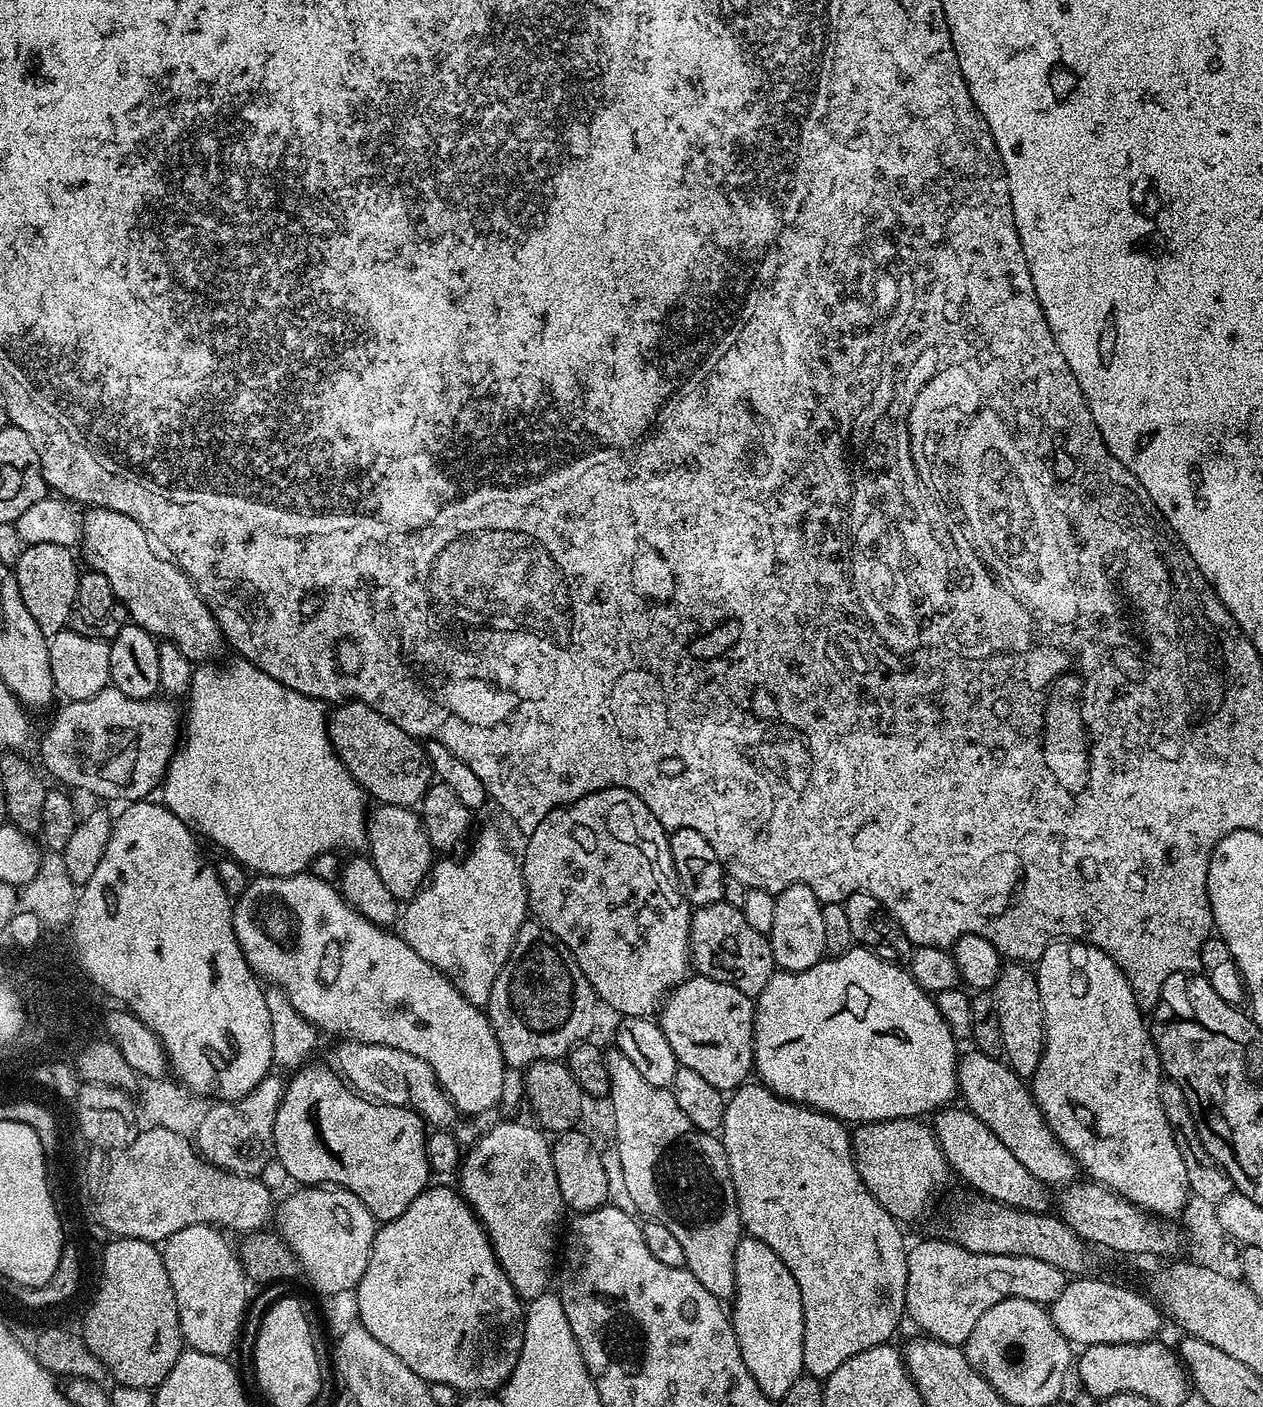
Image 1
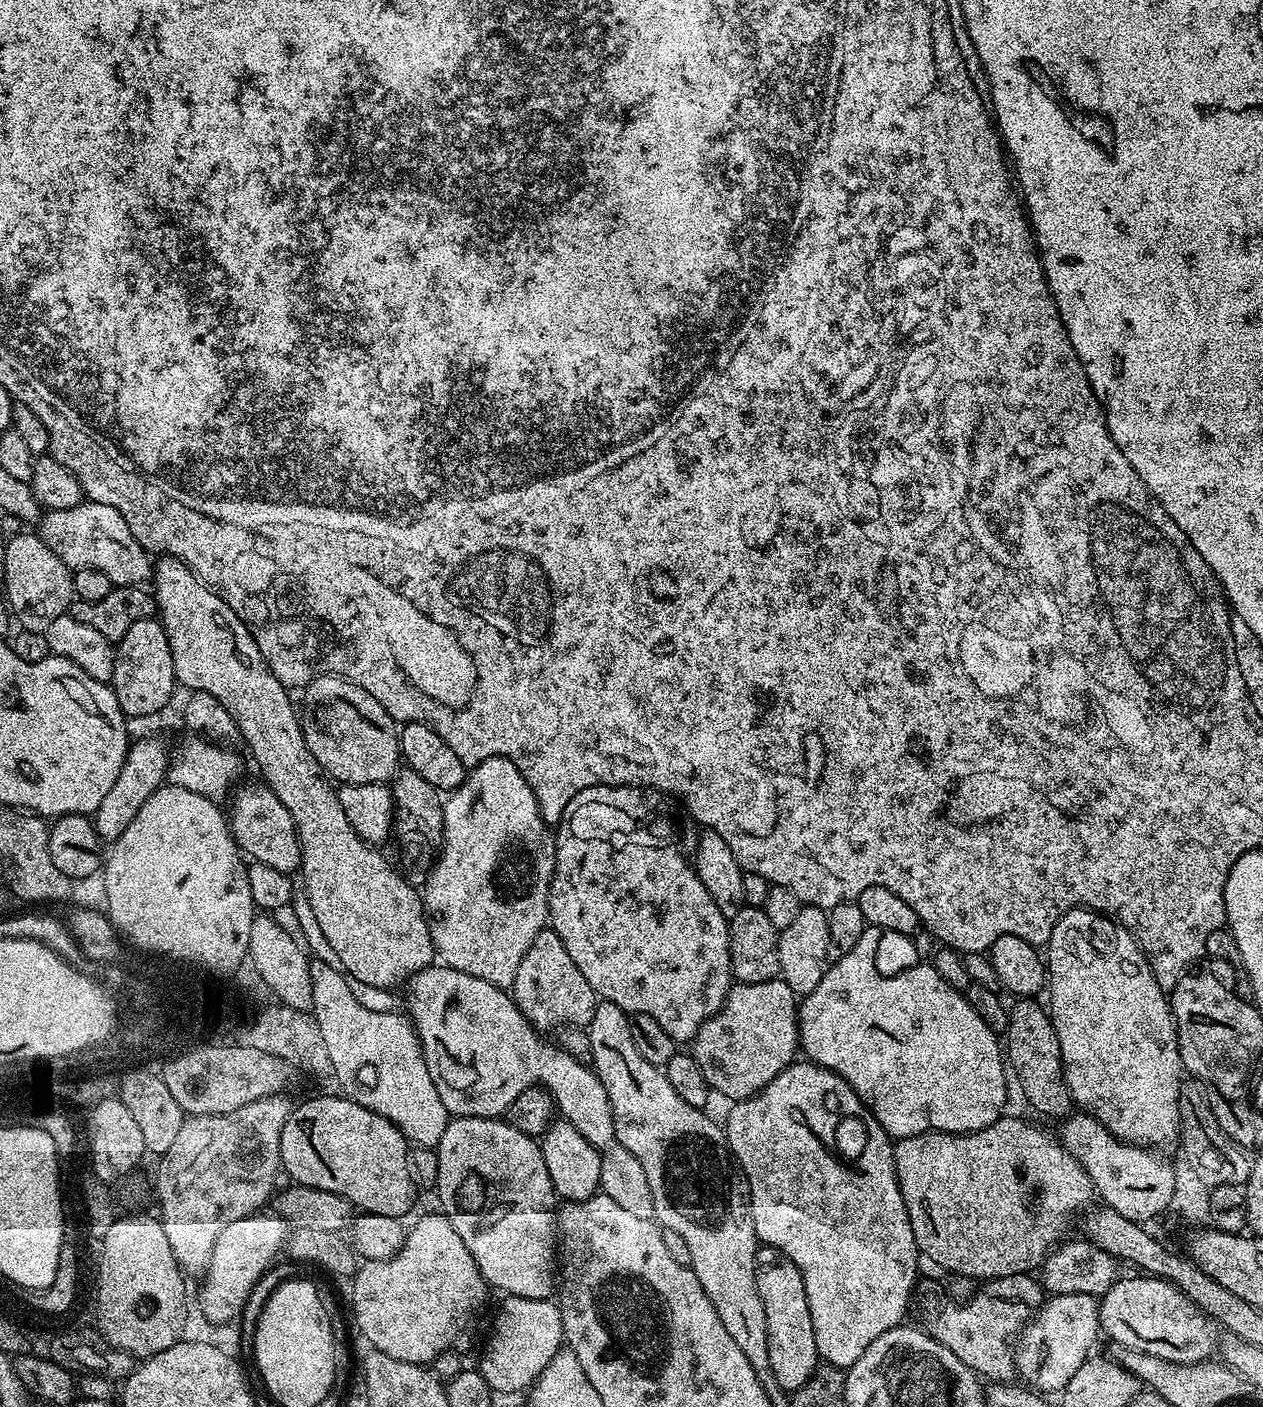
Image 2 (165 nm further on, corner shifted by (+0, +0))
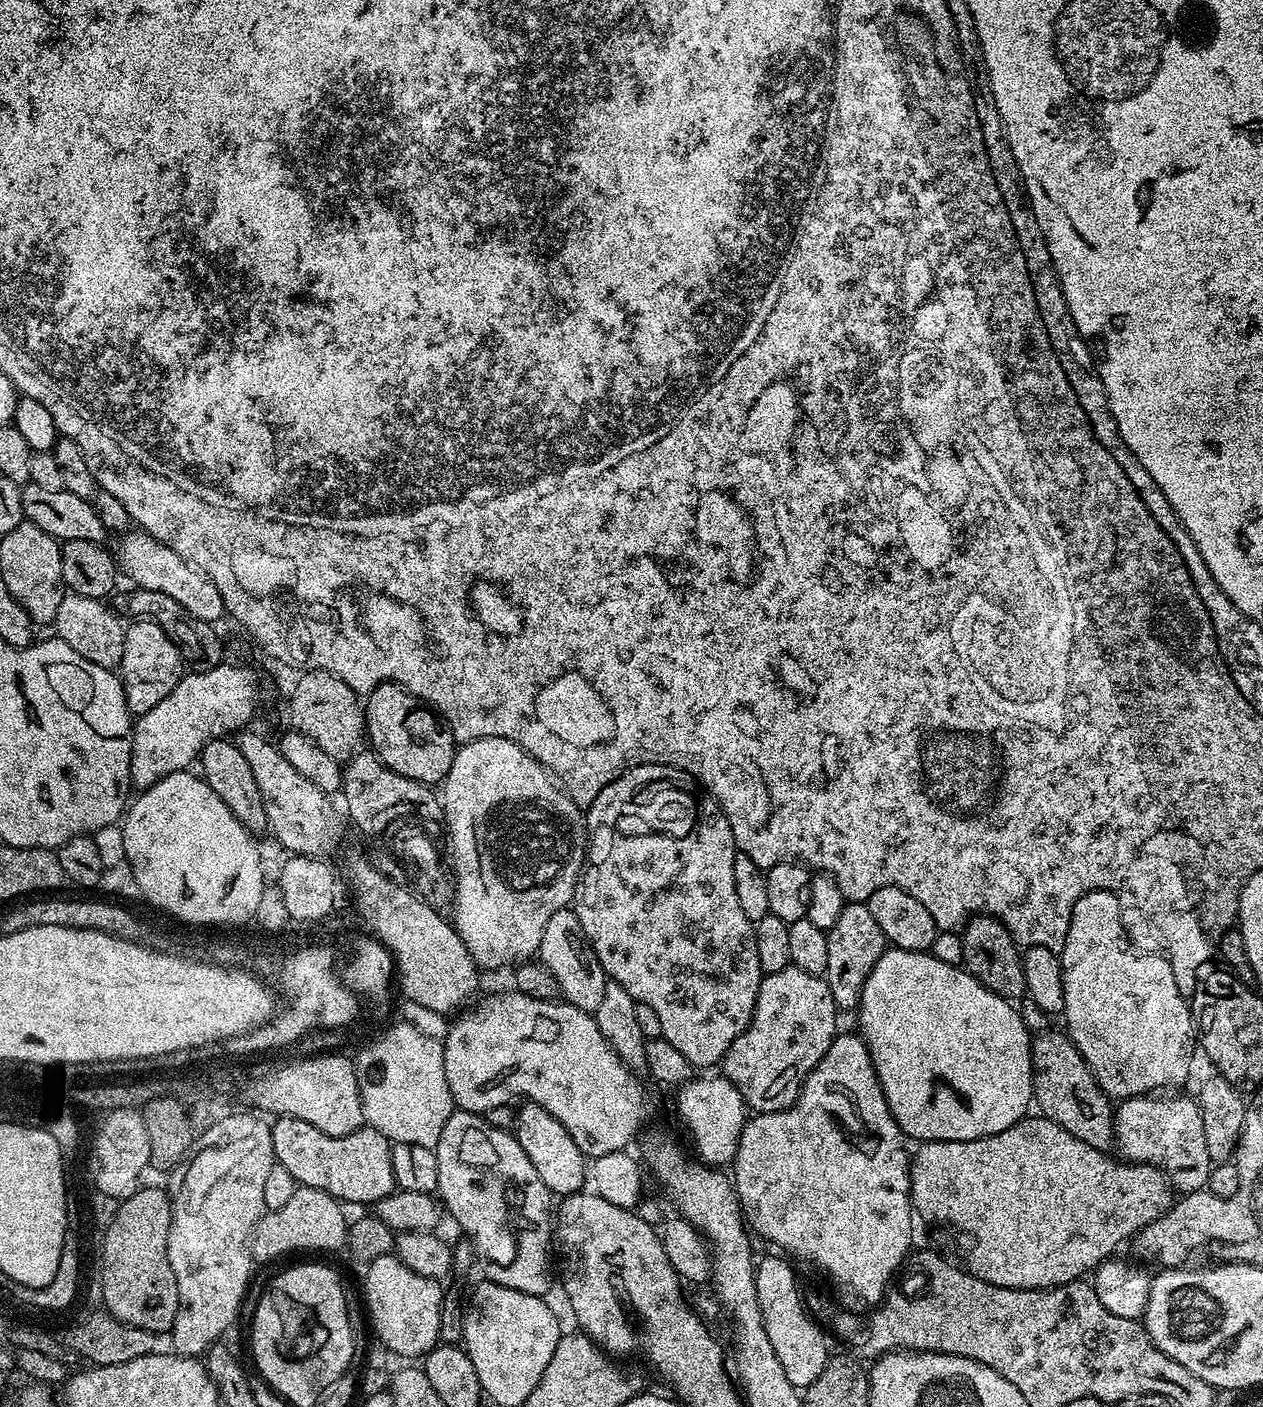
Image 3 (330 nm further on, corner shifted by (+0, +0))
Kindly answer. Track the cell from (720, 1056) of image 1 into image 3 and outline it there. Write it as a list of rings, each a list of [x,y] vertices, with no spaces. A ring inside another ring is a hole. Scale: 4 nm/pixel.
[[[791,966],[767,973],[758,986],[758,998],[754,1006],[752,1020],[748,1028],[726,1050],[722,1061],[722,1075],[742,1094],[749,1109],[761,1112],[781,1112],[791,1106],[800,1095],[800,1086],[805,1076],[822,1062],[826,1050],[830,1050],[832,1041],[838,1035],[836,1029],[838,1009],[830,994],[830,986],[823,976],[806,974]]]

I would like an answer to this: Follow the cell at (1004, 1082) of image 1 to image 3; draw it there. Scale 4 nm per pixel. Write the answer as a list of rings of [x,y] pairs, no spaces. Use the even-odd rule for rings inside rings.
[[[1149,1094],[1147,1096],[1131,1096],[1129,1100],[1121,1100],[1114,1108],[1114,1148],[1120,1151],[1125,1161],[1133,1164],[1152,1164],[1162,1169],[1172,1182],[1177,1193],[1187,1194],[1199,1192],[1207,1185],[1208,1176],[1214,1167],[1210,1158],[1210,1150],[1206,1150],[1206,1133],[1202,1127],[1200,1105],[1188,1096],[1172,1096],[1176,1094]]]

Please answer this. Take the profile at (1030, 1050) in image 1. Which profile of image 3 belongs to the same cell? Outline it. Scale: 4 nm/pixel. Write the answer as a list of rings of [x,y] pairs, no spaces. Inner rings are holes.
[[[1044,1031],[1032,1036],[1032,1099],[1039,1115],[1053,1120],[1062,1130],[1082,1138],[1090,1146],[1108,1150],[1114,1144],[1114,1104],[1098,1086],[1090,1066],[1063,1031]]]

